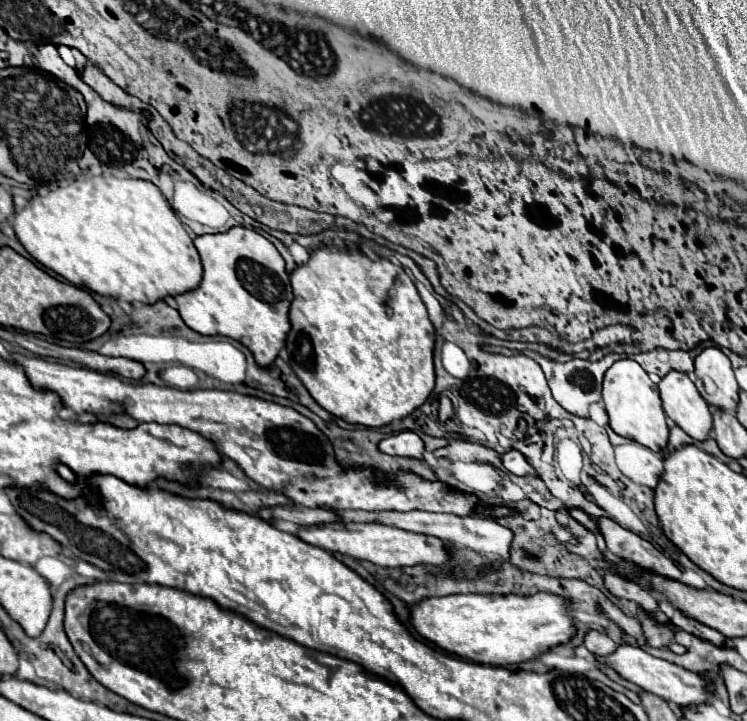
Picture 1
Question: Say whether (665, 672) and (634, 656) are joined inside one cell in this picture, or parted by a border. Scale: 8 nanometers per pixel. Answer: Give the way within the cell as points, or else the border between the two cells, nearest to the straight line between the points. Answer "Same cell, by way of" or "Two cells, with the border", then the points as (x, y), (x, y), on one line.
Same cell, by way of (645, 658)

